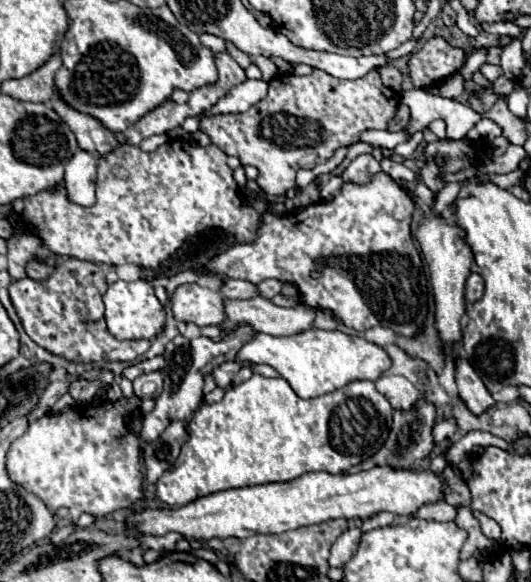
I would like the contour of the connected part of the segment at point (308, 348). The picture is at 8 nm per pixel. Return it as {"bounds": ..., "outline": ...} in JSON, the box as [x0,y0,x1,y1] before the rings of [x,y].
{"bounds":[234,328,392,400],"outline":[[[310,328],[306,332],[286,336],[286,338],[258,334],[238,352],[236,360],[246,362],[248,366],[242,366],[234,374],[234,382],[248,380],[254,374],[254,368],[252,368],[254,364],[268,364],[304,400],[334,392],[354,380],[378,380],[380,374],[386,372],[392,364],[388,354],[380,346],[376,346],[360,336],[348,336],[340,330],[328,332],[328,330],[318,330],[318,328]]]}

